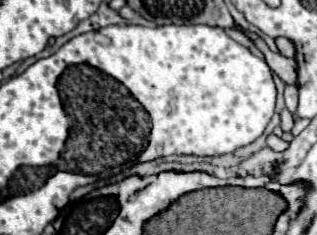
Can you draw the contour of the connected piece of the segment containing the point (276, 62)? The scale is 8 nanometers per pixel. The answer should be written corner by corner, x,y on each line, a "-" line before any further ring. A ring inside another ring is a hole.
251,34
251,38
257,42
257,46
263,50
263,54
265,54
265,61
268,66
271,68
279,78
281,78
281,82
283,84
295,84
297,82
297,64
295,64
295,60
287,60
287,58
283,58
279,52
271,52
269,54
269,48
265,46
265,42
263,40
259,40
255,34

